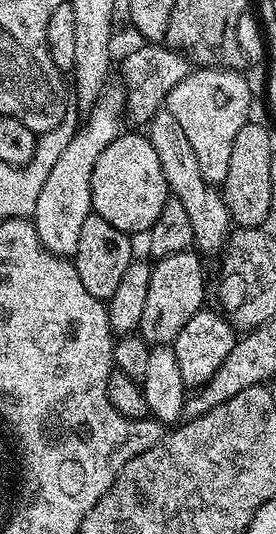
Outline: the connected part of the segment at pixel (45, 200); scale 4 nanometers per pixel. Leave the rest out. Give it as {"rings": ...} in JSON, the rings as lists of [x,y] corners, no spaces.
{"rings":[[[109,85],[99,100],[84,118],[84,127],[77,129],[72,139],[62,148],[58,160],[54,160],[54,168],[50,168],[50,176],[46,176],[46,184],[42,184],[42,192],[38,195],[38,204],[34,221],[36,231],[42,244],[50,252],[65,256],[75,255],[78,248],[78,236],[82,233],[82,223],[86,216],[93,213],[92,177],[94,164],[98,156],[114,139],[122,133],[120,118],[125,117],[123,85]]]}

